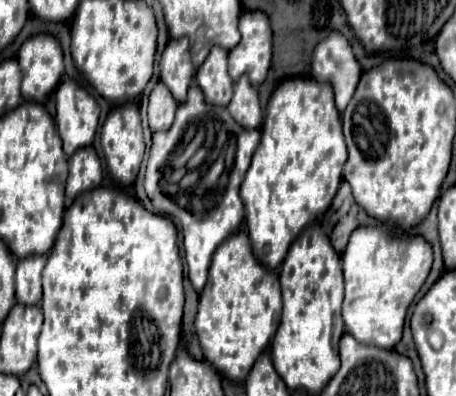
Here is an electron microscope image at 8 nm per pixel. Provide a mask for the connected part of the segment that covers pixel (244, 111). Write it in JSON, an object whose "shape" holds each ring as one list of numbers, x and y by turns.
{"shape":[[242,76,234,84,234,96,228,112,232,112,232,118,236,120,236,124,240,124,240,128,260,128,262,110,258,104,258,92,254,86,250,86,246,76]]}

